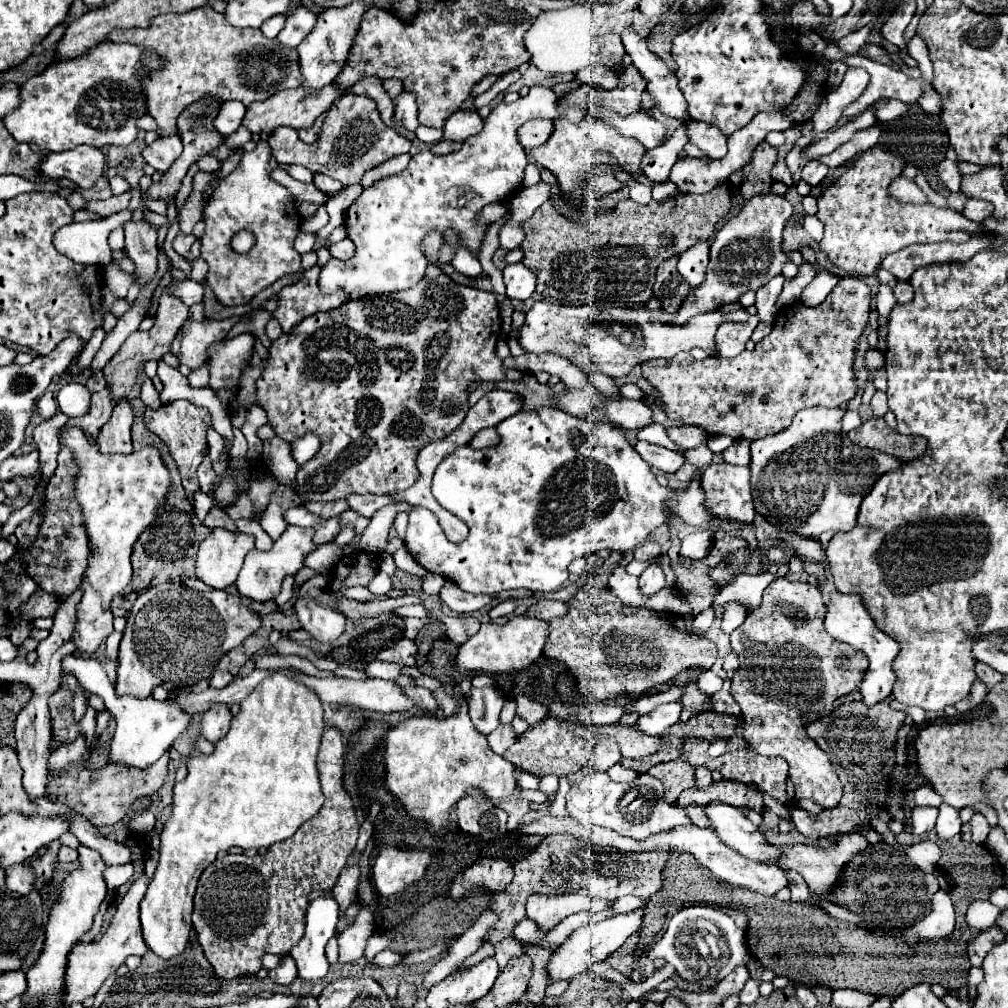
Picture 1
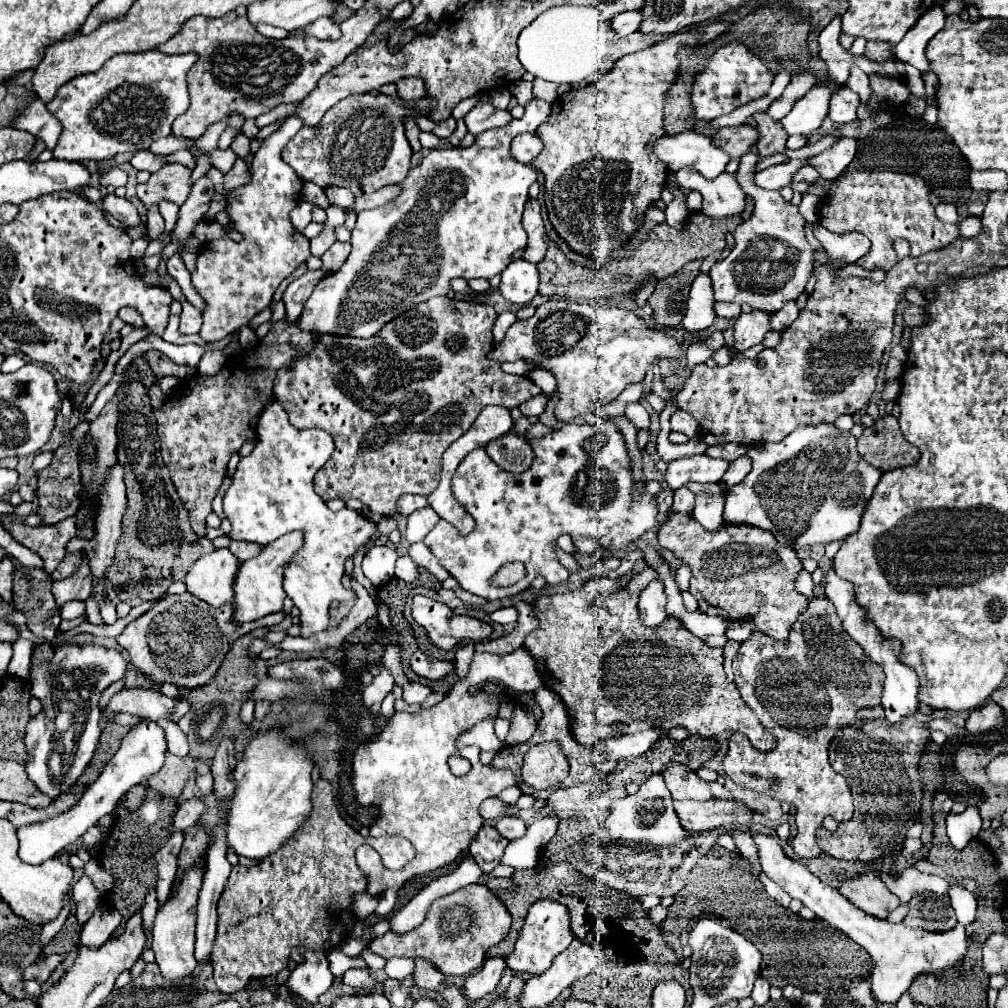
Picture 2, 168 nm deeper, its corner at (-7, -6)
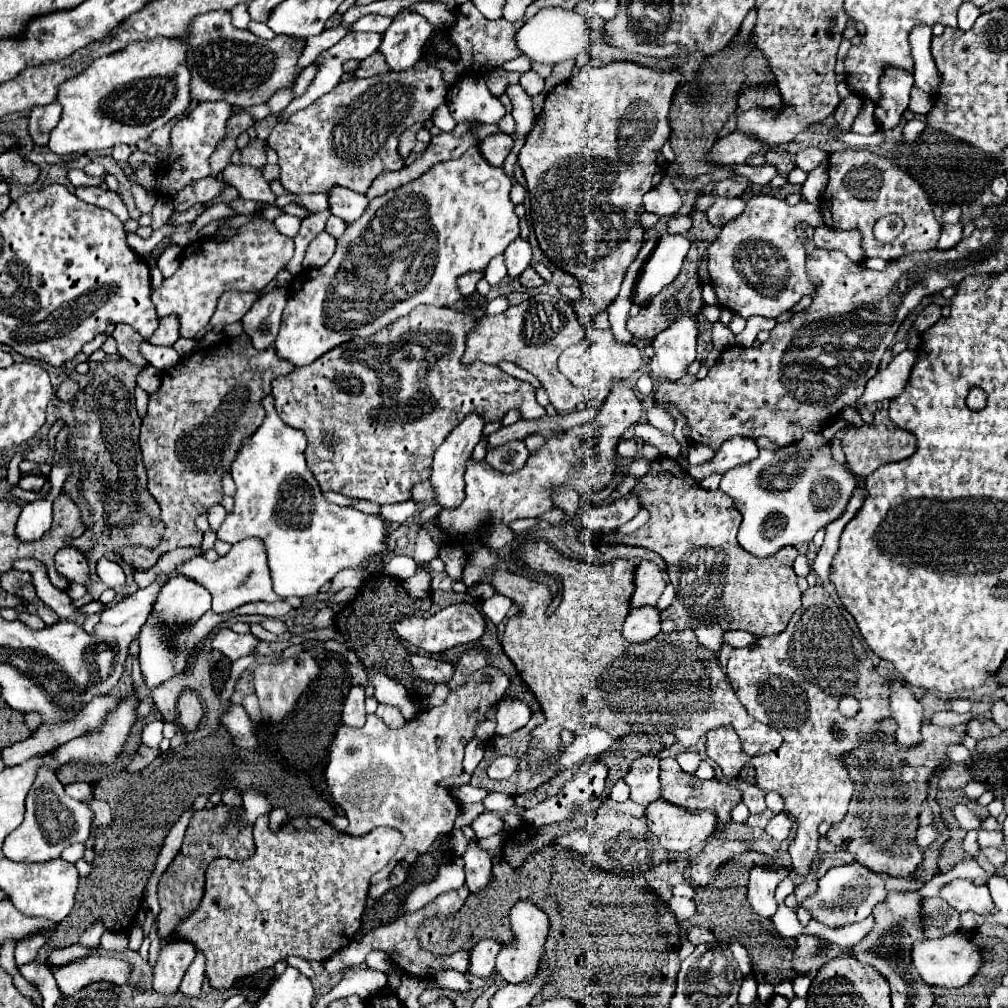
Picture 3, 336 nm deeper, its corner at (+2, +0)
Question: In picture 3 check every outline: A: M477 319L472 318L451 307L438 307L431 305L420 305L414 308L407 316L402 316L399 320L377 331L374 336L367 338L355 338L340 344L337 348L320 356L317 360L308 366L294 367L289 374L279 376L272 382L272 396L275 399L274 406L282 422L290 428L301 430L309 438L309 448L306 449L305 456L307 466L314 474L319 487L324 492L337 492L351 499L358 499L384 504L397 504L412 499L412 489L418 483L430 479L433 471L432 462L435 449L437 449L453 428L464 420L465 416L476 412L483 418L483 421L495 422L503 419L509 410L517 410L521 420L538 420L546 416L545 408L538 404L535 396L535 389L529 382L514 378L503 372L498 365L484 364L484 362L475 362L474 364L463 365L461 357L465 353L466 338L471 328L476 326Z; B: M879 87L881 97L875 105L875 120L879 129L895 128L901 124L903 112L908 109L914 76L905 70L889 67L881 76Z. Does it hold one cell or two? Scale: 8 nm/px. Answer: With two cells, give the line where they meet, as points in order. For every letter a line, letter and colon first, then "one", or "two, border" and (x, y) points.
A: one
B: one

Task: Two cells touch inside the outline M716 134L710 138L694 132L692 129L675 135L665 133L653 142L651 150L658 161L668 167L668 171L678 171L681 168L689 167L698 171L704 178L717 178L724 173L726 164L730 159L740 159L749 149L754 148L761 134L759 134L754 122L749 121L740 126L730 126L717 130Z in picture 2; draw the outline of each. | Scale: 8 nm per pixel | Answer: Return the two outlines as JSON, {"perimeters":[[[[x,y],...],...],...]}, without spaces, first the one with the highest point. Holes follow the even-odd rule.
{"perimeters":[[[[749,121],[740,126],[730,126],[717,130],[711,137],[714,146],[729,154],[731,159],[740,159],[749,149],[754,148],[761,134],[759,134],[754,122]]],[[[692,129],[675,135],[665,133],[653,142],[651,150],[668,171],[689,167],[708,179],[724,173],[731,159],[708,136]]]]}

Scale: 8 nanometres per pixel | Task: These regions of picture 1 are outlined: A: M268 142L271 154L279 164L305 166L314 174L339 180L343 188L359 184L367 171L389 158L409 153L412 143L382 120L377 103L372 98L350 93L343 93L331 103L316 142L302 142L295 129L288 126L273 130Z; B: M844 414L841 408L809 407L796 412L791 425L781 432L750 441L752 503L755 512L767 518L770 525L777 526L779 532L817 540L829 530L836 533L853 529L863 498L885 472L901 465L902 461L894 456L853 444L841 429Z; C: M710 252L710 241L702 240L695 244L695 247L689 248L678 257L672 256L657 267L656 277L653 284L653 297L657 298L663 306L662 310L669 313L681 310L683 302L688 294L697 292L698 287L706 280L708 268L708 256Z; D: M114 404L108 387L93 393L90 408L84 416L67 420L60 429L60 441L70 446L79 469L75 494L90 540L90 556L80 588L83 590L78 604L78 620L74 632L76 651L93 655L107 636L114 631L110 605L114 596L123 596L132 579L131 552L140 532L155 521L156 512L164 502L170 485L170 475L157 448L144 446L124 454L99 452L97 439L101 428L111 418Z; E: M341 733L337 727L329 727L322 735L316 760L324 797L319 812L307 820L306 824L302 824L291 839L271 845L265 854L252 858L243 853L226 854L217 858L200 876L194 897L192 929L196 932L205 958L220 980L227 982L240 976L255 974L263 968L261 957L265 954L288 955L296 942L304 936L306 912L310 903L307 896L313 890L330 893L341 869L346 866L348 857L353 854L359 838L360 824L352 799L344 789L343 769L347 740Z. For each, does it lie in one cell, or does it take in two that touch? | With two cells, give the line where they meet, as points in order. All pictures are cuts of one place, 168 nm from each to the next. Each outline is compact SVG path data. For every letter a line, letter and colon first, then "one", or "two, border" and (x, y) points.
A: one
B: one
C: two, border (678, 257), (677, 270), (687, 285), (689, 292)
D: two, border (63, 427), (78, 427), (96, 444)
E: one

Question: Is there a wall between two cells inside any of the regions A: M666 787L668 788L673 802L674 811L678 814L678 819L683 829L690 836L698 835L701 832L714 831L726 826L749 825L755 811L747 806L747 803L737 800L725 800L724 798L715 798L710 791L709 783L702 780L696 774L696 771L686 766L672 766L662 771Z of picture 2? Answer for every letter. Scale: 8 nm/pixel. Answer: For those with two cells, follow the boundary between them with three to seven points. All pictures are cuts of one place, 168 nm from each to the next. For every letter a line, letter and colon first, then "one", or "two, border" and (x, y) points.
A: two, border (714, 798), (703, 801), (673, 801)

